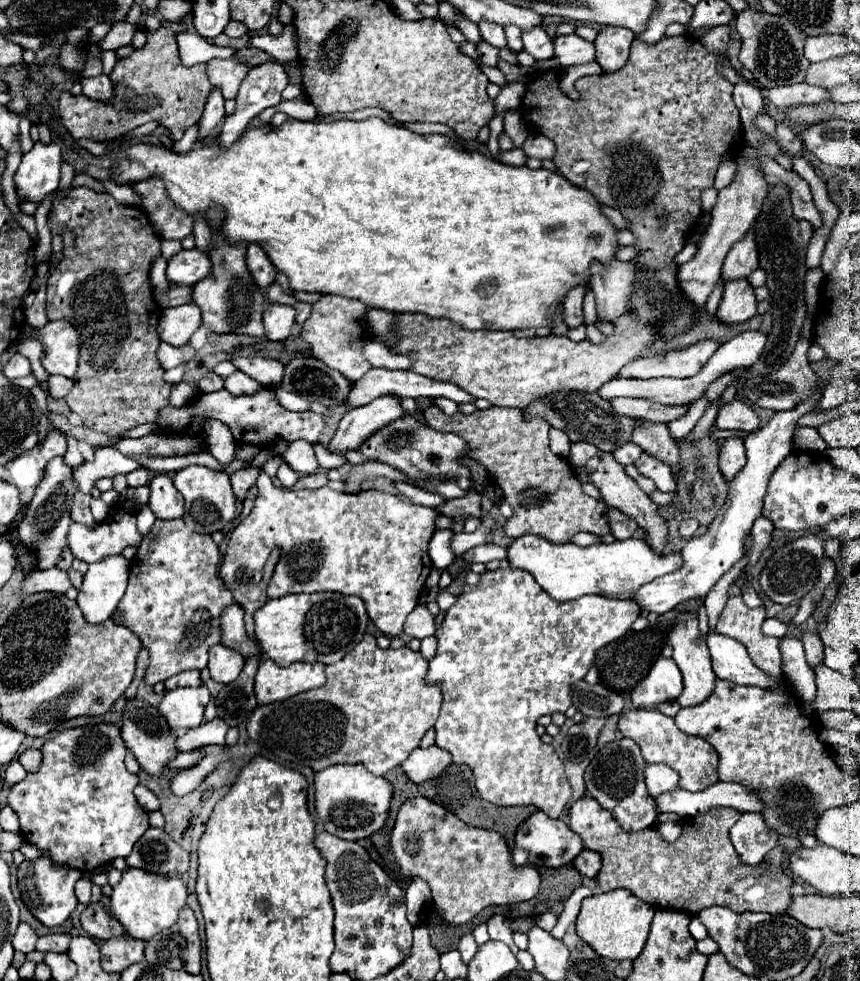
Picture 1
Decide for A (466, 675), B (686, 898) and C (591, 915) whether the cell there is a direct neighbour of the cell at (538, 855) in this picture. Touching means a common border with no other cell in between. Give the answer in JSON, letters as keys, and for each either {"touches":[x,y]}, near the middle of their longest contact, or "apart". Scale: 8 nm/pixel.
{"A":{"touches":[547,814]},"B":{"touches":[576,833]},"C":"apart"}

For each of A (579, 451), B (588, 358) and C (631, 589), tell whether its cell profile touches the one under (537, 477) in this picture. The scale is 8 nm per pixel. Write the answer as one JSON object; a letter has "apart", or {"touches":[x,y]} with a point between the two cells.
{"A":{"touches":[569,464]},"B":{"touches":[507,407]},"C":{"touches":[542,537]}}

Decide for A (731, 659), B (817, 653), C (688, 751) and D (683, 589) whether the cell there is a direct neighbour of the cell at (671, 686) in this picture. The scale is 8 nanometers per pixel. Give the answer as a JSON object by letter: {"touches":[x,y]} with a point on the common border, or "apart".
{"A":"apart","B":"apart","C":{"touches":[642,708]},"D":"apart"}

